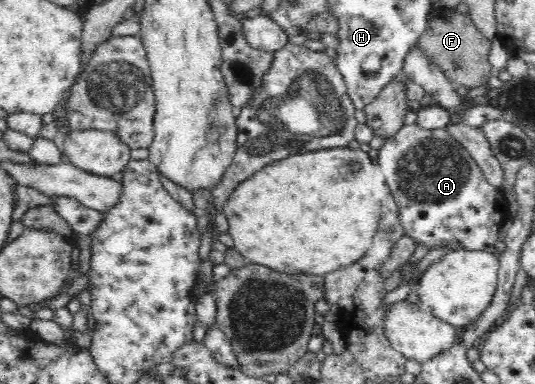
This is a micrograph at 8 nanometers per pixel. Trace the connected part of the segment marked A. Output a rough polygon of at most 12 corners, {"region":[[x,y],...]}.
{"region":[[444,128],[379,149],[404,234],[489,253],[512,210]]}

